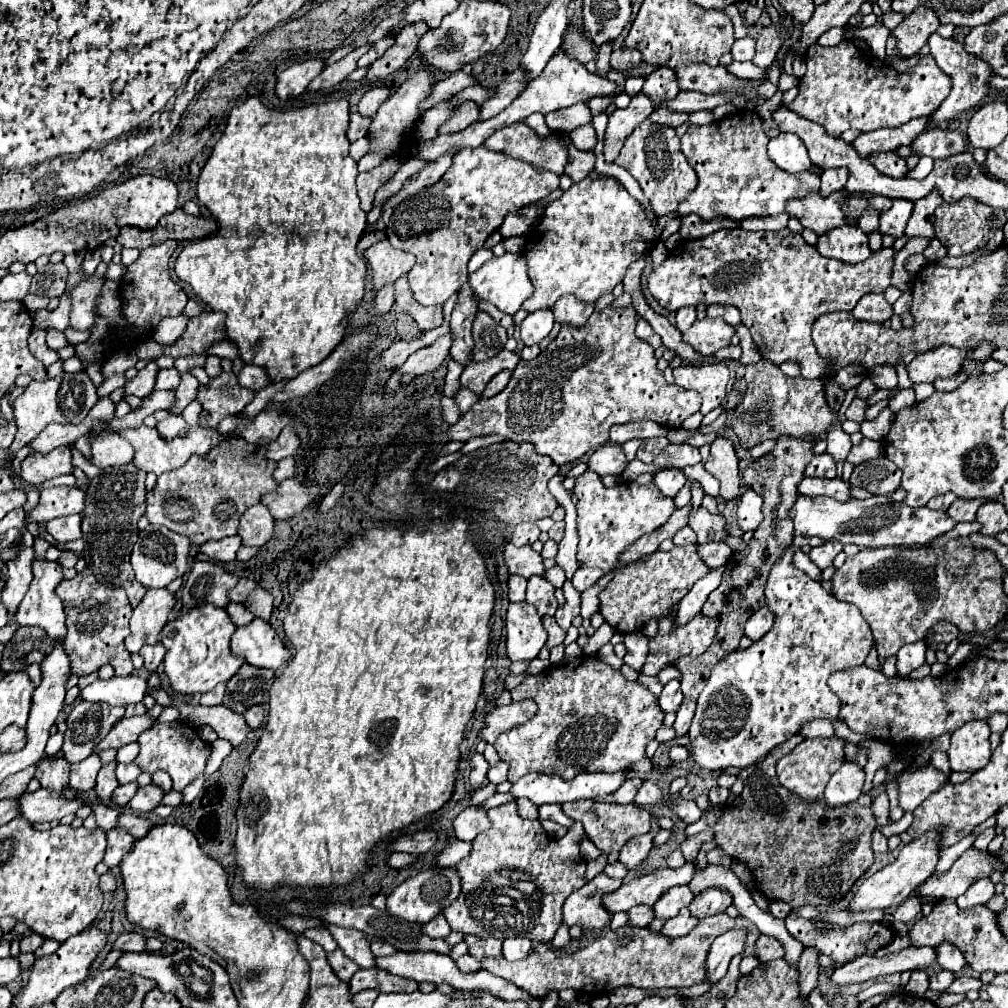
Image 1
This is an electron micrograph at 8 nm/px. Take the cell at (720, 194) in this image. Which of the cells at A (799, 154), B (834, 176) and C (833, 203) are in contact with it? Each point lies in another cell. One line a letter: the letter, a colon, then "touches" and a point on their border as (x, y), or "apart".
A: touches (777, 165)
B: touches (820, 182)
C: touches (799, 197)

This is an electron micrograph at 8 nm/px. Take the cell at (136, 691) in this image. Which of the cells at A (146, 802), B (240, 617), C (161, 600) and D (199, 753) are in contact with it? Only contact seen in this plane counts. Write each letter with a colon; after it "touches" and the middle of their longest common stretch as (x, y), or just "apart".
A: apart
B: apart
C: apart
D: apart

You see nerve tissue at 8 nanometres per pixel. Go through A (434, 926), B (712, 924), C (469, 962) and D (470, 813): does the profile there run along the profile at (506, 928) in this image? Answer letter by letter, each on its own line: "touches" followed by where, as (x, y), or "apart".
A: touches (447, 922)
B: touches (542, 942)
C: apart
D: touches (487, 827)

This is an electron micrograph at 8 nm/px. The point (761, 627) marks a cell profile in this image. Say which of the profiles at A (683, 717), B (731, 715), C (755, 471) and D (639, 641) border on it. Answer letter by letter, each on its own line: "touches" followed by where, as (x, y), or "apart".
A: apart
B: touches (772, 624)
C: touches (749, 618)
D: apart

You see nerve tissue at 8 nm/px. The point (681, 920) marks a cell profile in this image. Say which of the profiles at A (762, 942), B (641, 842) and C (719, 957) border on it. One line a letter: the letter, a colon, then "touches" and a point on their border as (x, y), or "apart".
A: apart
B: apart
C: apart

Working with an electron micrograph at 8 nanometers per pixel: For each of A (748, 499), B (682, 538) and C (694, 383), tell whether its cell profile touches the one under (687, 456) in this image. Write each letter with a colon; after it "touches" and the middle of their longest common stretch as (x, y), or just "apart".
A: apart
B: apart
C: apart

